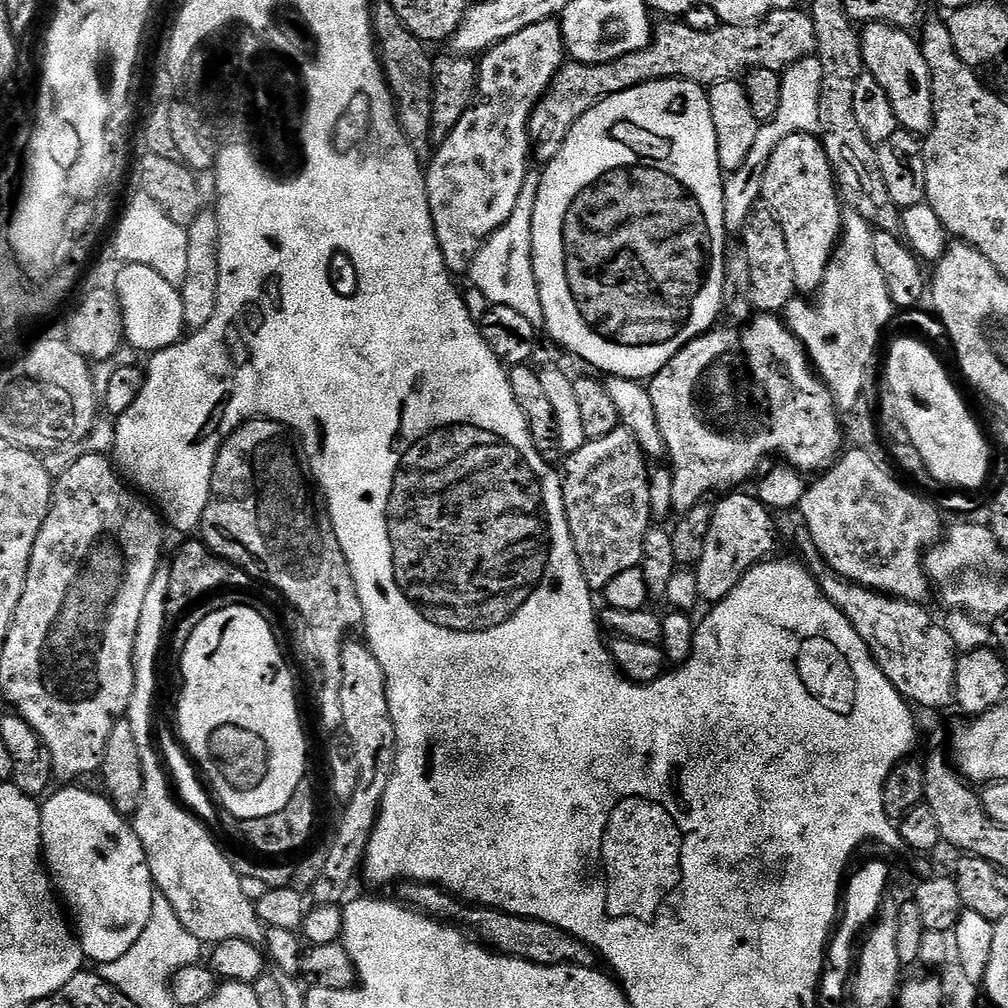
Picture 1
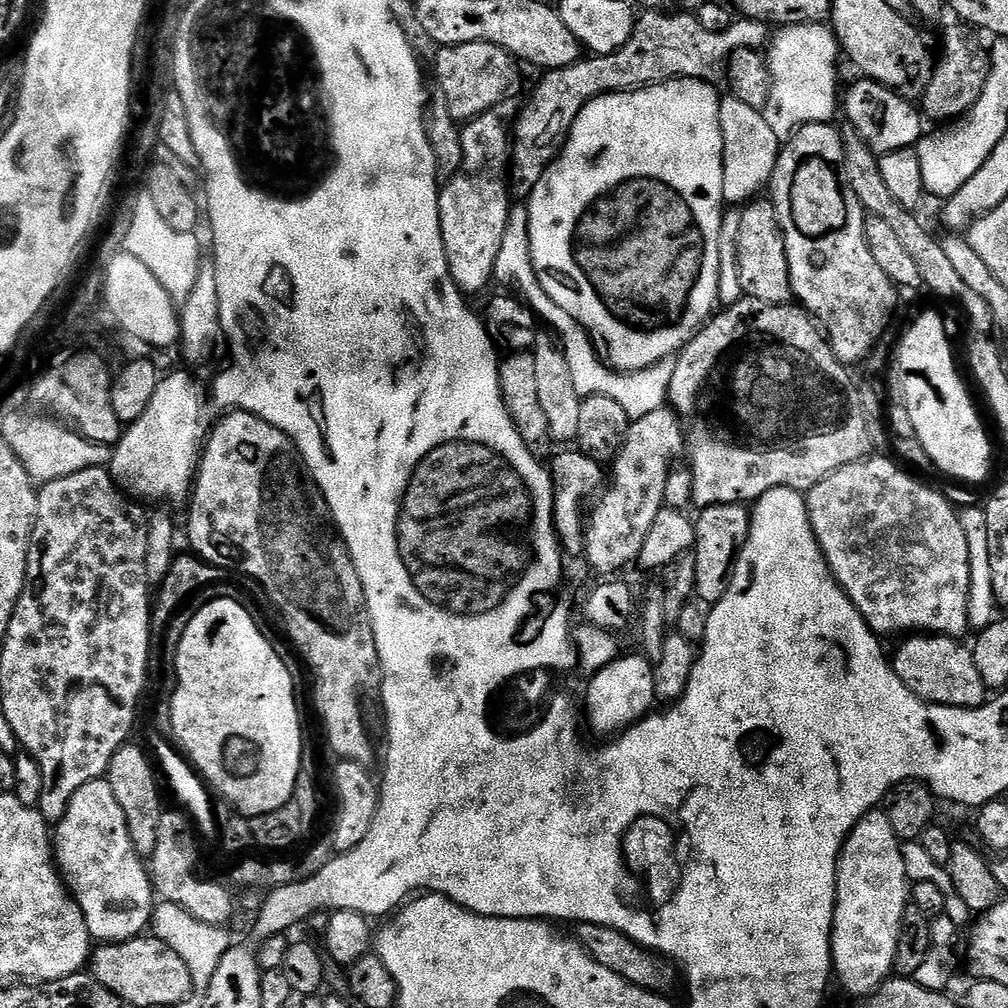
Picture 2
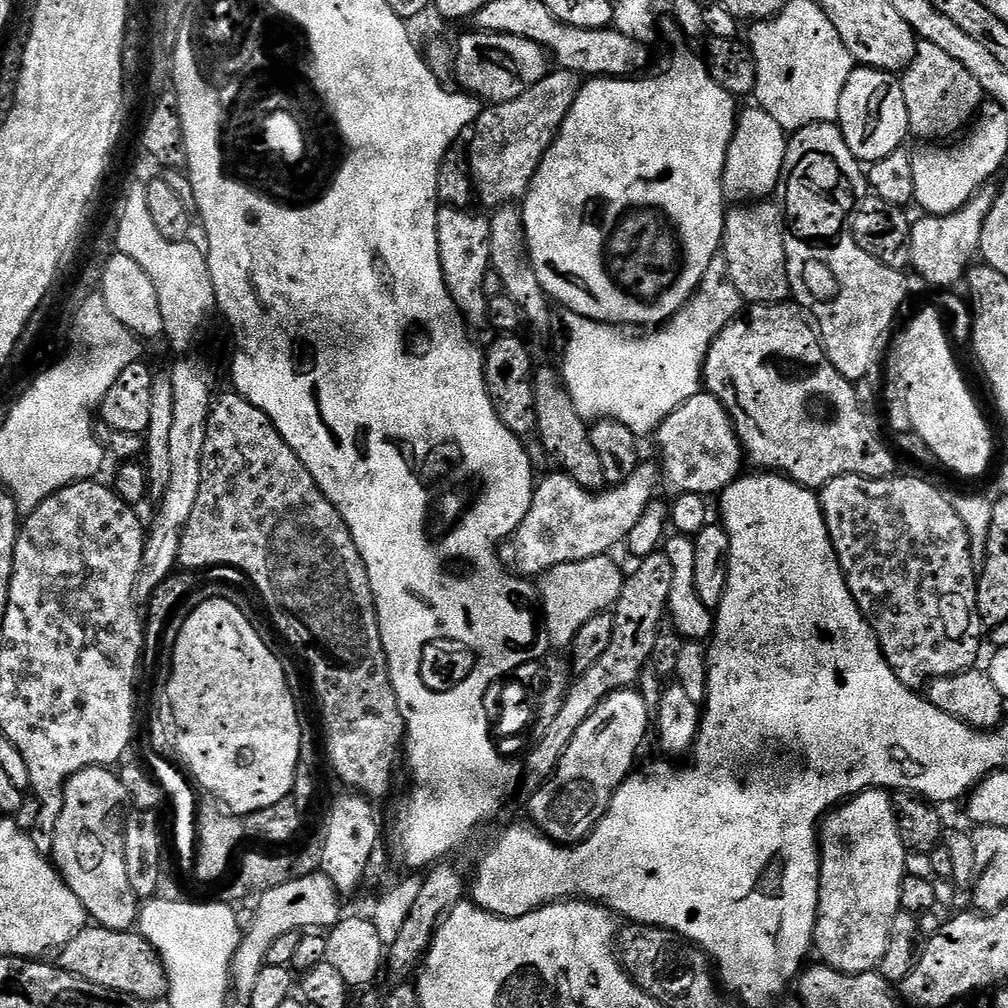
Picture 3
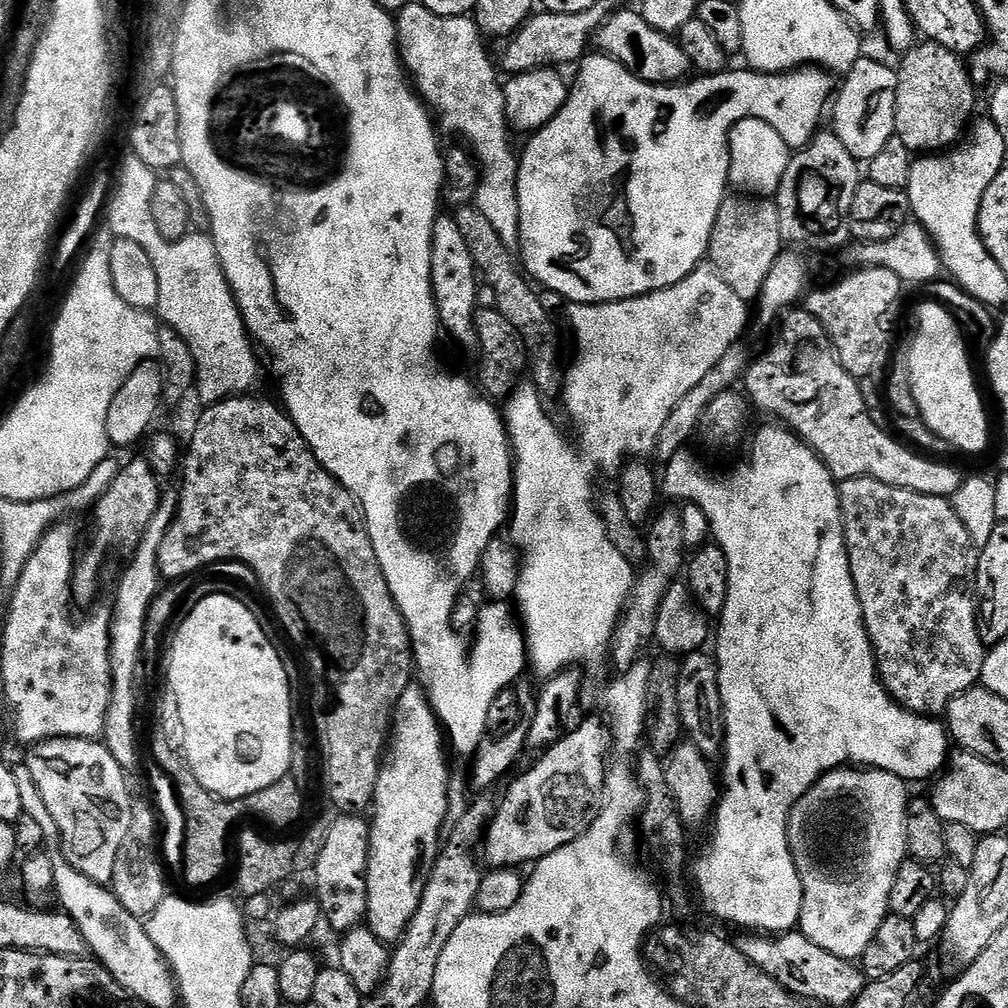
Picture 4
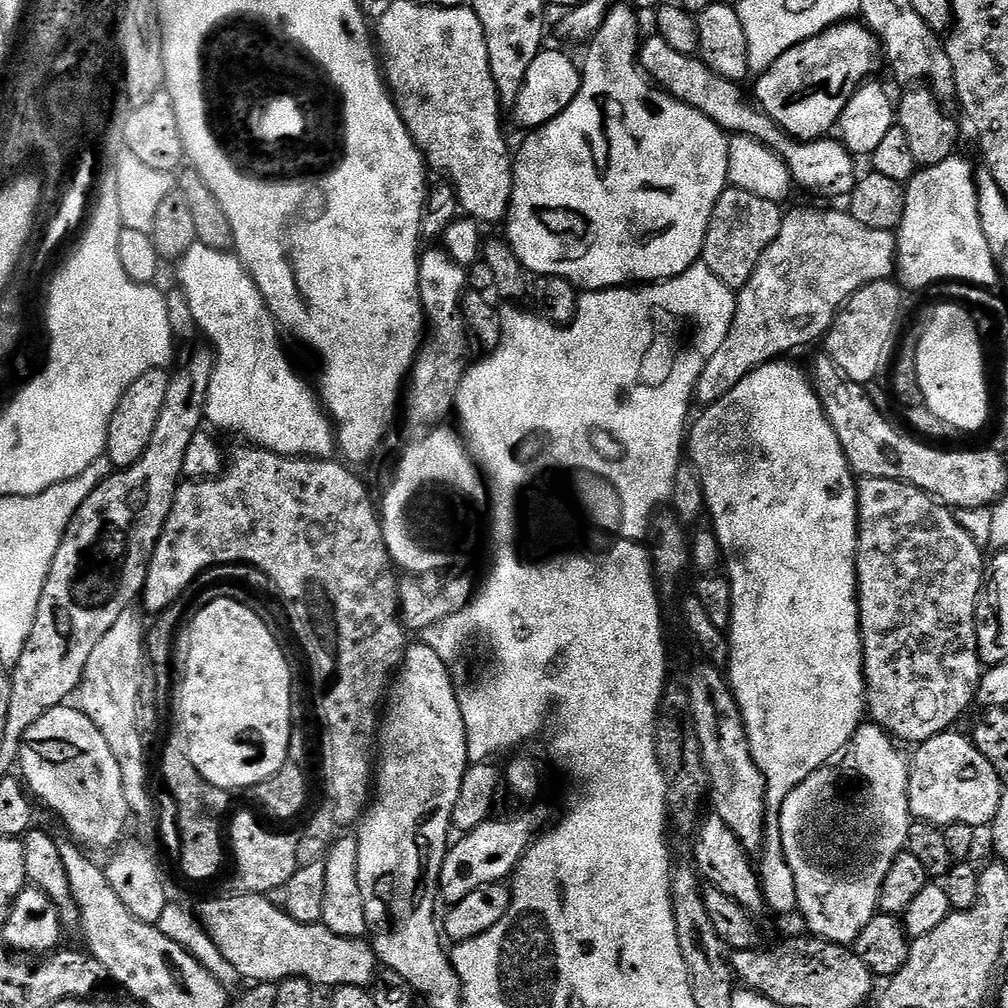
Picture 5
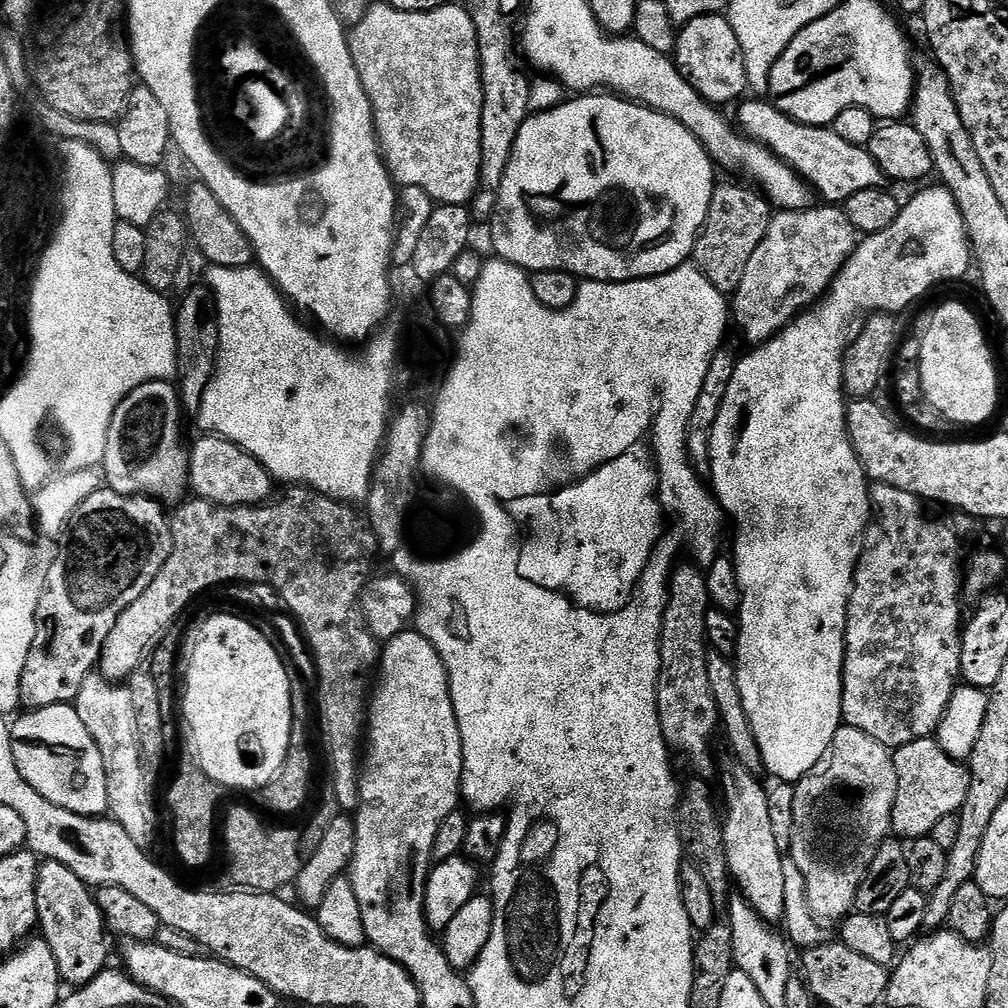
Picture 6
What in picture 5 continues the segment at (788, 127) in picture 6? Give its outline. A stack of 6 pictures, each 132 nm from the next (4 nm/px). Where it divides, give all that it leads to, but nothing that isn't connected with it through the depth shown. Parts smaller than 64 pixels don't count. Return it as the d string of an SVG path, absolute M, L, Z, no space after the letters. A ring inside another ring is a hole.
M652 34L649 40L647 37L641 43L638 63L653 85L659 86L686 106L706 114L706 118L710 118L710 122L718 125L725 134L749 136L766 147L773 148L782 158L782 162L786 162L793 185L797 189L805 188L816 196L851 197L858 171L856 172L856 164L852 161L855 160L853 153L849 152L839 139L793 140L776 125L774 118L767 116L751 99L748 101L740 97L741 85L737 81L714 74L714 70L710 70L710 66L706 66L699 55L678 54L678 50L671 49L659 34Z

